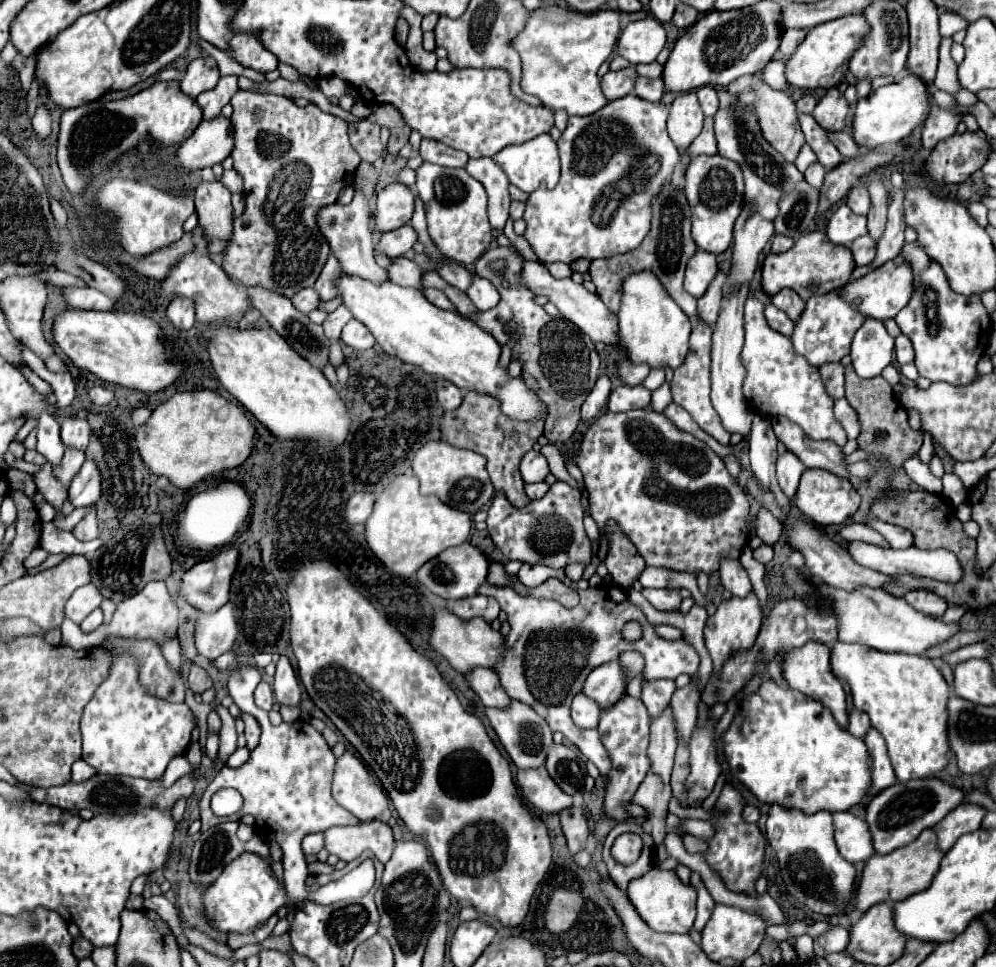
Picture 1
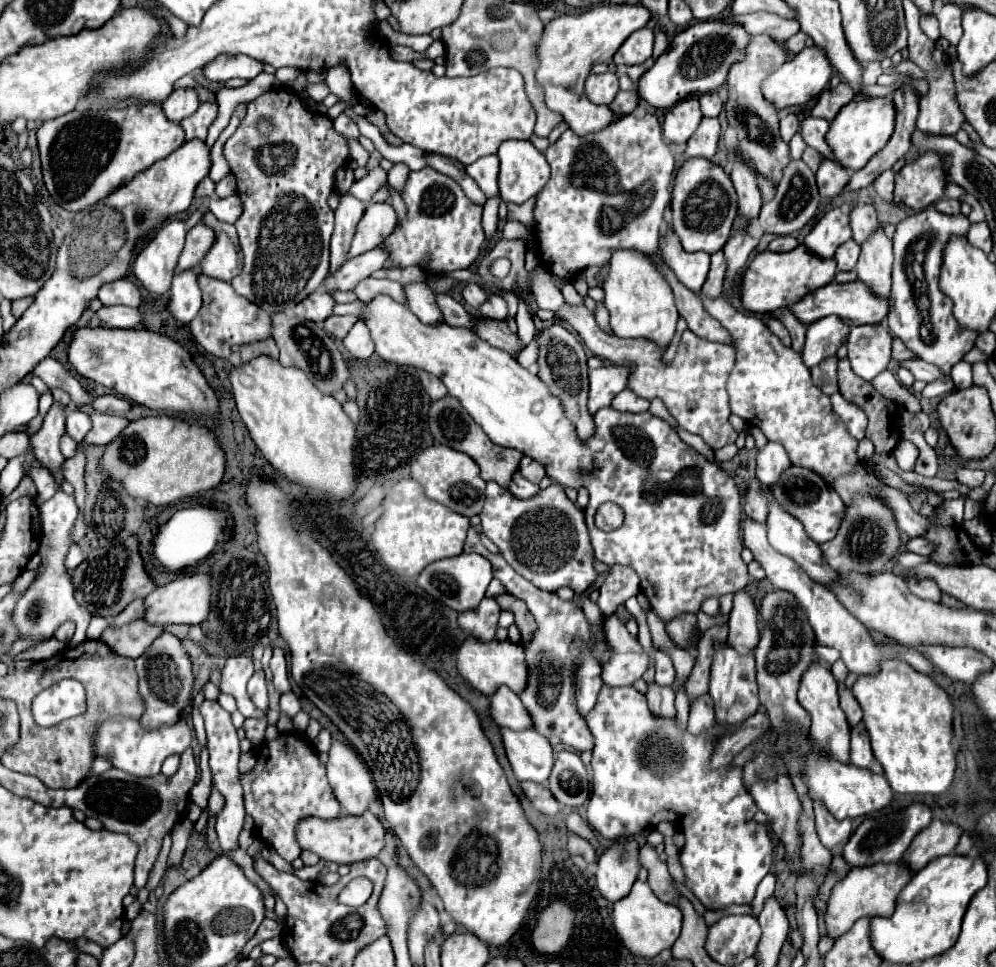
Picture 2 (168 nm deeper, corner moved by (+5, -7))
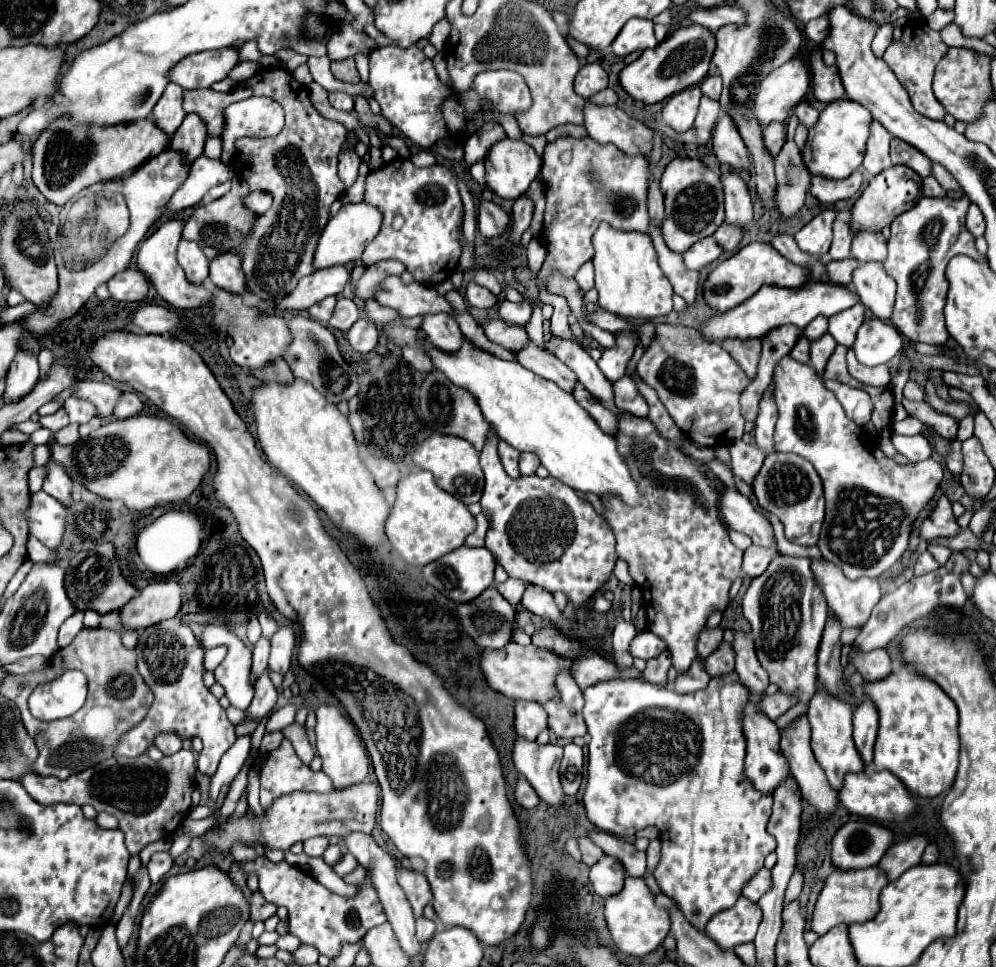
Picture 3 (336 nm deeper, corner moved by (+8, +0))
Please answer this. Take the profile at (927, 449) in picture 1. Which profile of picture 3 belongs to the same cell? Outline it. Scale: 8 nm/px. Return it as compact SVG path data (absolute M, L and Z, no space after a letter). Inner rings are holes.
M853 349L847 351L847 367L849 367L849 373L865 383L865 385L873 385L873 387L887 387L891 383L891 373L887 369L887 365L879 365L879 367L863 367L857 359L855 359L855 353Z

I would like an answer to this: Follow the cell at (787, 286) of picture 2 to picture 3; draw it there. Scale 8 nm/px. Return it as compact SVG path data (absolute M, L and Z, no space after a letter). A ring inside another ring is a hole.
M749 243L741 247L735 255L729 259L721 261L703 281L703 299L705 303L715 309L715 311L727 311L731 307L737 307L751 295L755 295L763 285L775 285L775 287L785 287L793 289L805 283L805 271L803 267L793 265L791 261L783 259L771 245L767 243Z

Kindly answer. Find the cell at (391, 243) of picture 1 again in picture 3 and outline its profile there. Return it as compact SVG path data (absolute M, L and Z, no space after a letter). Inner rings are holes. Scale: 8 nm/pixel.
M337 265L329 269L319 269L299 281L291 295L285 295L277 307L281 311L307 311L311 305L323 301L329 295L337 295L343 291L349 279L349 267Z

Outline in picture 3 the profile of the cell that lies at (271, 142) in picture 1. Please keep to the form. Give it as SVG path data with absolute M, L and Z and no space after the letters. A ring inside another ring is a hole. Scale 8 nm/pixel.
M265 67L251 79L239 83L233 91L229 93L217 93L213 89L193 89L183 91L183 109L185 113L197 113L204 121L207 134L221 137L225 130L224 110L241 99L253 97L253 95L265 95L275 99L283 111L285 111L285 127L279 135L271 137L244 137L235 142L236 155L233 165L239 175L247 181L251 191L267 191L273 195L273 207L263 213L251 231L251 239L243 245L243 271L247 275L247 285L249 293L257 295L263 301L279 301L287 293L291 293L297 285L297 281L305 275L313 273L313 253L317 247L319 233L329 221L329 207L339 195L343 193L343 181L337 175L337 155L341 149L341 143L347 137L347 129L337 123L329 121L319 115L319 111L313 107L309 99L307 87L295 81L295 77L283 69L283 67Z

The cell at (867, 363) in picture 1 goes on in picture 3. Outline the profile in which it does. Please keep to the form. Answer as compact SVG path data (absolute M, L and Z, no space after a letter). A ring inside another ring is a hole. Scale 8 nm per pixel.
M867 319L859 333L857 333L857 341L853 345L855 355L859 359L859 363L863 365L881 365L881 363L889 363L903 347L903 339L899 335L899 331L881 319Z

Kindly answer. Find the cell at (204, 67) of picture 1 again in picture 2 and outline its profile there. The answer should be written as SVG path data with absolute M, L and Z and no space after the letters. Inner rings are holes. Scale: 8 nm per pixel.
M178 88L170 94L170 98L166 98L166 102L162 102L166 116L174 122L180 122L182 118L194 114L198 106L200 106L200 98L196 88Z

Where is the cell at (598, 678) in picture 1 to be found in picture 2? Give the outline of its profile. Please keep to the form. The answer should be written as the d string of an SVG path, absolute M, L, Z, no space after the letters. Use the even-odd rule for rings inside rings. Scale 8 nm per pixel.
M614 654L606 664L602 664L602 684L610 688L632 686L644 674L646 666L646 654Z

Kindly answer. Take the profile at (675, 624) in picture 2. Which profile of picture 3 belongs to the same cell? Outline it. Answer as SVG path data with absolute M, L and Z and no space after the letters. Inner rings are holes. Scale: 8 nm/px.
M717 627L717 629L703 629L699 633L699 641L697 641L697 653L699 657L707 657L711 655L711 651L715 651L715 647L723 641L723 629Z

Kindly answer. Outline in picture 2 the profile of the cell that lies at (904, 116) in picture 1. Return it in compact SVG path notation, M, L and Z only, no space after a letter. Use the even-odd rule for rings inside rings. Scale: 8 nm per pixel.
M864 98L864 100L852 100L846 104L834 122L830 124L830 130L826 134L826 140L830 142L836 160L850 170L860 170L866 166L866 162L878 154L894 134L894 104L888 98Z

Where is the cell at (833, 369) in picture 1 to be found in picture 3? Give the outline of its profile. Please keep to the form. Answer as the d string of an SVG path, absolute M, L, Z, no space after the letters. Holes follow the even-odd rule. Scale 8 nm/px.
M827 333L823 337L819 337L815 343L811 343L811 367L821 375L823 367L827 365L827 359L831 357L833 349L835 349L835 339Z

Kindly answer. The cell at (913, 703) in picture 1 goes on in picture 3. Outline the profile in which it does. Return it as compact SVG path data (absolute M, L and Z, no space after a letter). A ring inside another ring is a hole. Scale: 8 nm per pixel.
M909 669L891 673L883 681L867 683L863 691L879 709L879 735L873 759L875 769L891 771L921 797L937 797L947 791L955 781L959 765L959 719L955 701L931 679L919 677Z

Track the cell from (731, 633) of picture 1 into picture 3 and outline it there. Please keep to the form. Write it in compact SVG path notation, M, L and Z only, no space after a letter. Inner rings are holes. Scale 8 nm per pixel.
M735 673L729 675L719 675L713 677L709 681L709 685L703 691L695 691L695 695L679 695L675 691L671 691L669 687L655 687L653 683L647 683L643 679L613 679L613 681L601 681L597 685L587 687L587 691L583 691L585 697L585 707L583 707L583 717L591 735L591 741L587 745L589 749L589 763L587 763L587 787L583 793L583 805L587 811L589 821L599 829L605 831L609 835L617 835L623 839L635 837L635 831L639 831L641 827L657 827L659 829L659 839L665 843L661 845L663 849L663 861L659 861L659 865L655 867L653 875L655 881L659 885L659 889L671 897L679 909L683 911L683 915L687 917L687 921L703 931L707 921L711 919L711 915L733 907L735 901L741 895L741 887L763 867L763 859L775 851L775 837L767 833L767 821L771 817L771 803L773 803L773 795L767 795L763 791L757 791L755 787L751 787L751 783L747 781L747 777L743 775L743 761L745 761L745 737L743 737L743 727L741 727L741 711L743 705L749 701L747 689L741 685L739 677ZM637 719L635 725L631 727L629 721ZM643 719L643 721L641 721ZM653 719L653 721L649 721ZM641 743L649 743L649 761L643 761L641 757L635 757L635 747L639 747ZM653 759L653 761L651 761Z

